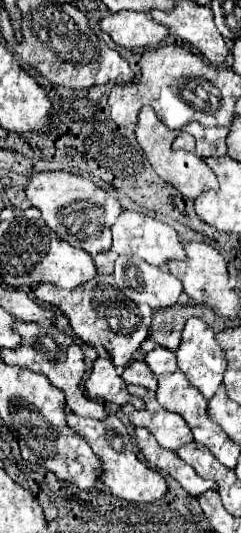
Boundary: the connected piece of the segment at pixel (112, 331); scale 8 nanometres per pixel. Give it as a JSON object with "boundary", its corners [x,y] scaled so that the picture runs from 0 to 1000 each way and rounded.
{"boundary":[[[398,512],[398,520],[382,527],[365,527],[365,535],[332,535],[299,546],[241,542],[216,531],[166,531],[149,538],[149,557],[166,565],[232,572],[282,595],[307,625],[349,644],[440,655],[481,689],[515,689],[548,674],[548,662],[573,659],[573,651],[606,636],[614,617],[581,595],[564,568],[531,565],[531,557],[515,557],[515,550],[490,542],[465,516]]]}

